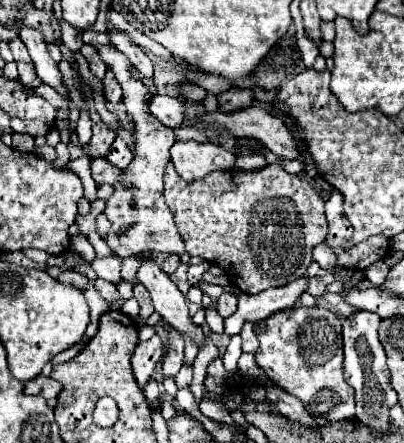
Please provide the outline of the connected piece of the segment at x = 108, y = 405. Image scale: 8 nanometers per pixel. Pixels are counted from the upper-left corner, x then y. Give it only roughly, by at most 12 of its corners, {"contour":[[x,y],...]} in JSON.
{"contour":[[111,397],[95,405],[93,421],[97,427],[111,427],[119,410]]}

